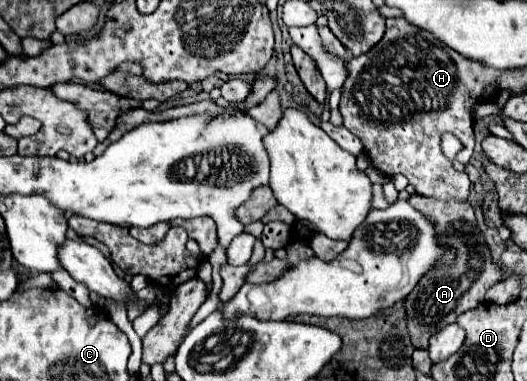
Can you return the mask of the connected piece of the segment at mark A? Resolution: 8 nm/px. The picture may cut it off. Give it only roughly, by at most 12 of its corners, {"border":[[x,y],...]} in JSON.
{"border":[[413,193],[457,247],[453,269],[435,269],[405,299],[411,343],[485,301],[503,269],[467,201]]}

